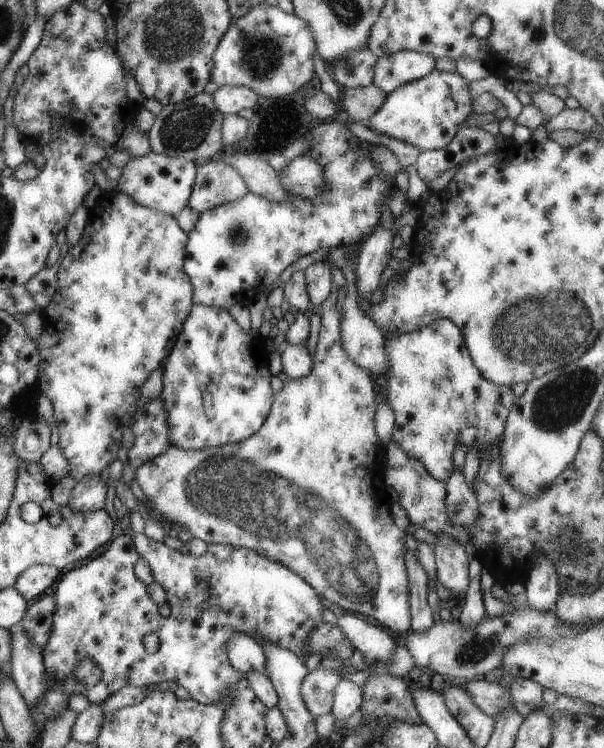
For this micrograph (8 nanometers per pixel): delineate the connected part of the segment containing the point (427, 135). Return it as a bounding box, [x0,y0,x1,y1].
[364,69,473,151]

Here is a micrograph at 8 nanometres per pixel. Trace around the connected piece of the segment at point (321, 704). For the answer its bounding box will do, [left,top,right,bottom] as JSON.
[301,668,342,718]

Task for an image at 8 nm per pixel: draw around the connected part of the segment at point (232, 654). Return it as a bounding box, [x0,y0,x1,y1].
[226,633,267,676]

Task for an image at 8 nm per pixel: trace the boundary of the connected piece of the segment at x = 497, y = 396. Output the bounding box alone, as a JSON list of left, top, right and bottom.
[384,319,517,482]

